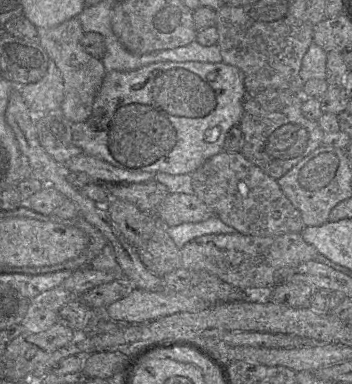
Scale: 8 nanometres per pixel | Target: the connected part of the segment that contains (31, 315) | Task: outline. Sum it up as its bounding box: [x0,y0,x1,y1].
[21,285,78,333]

